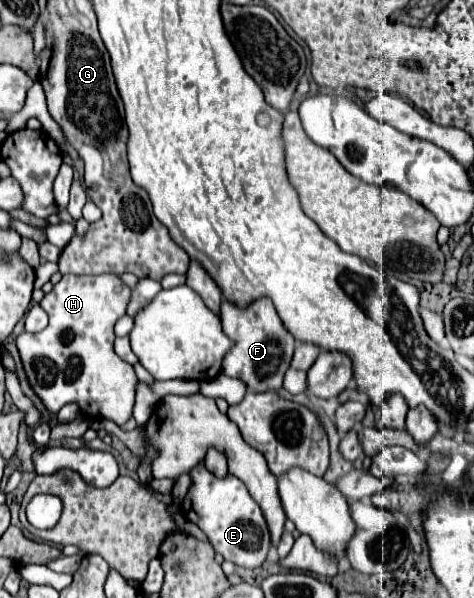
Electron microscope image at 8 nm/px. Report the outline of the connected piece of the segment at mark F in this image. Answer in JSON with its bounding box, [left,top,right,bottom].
[221,297,295,391]

